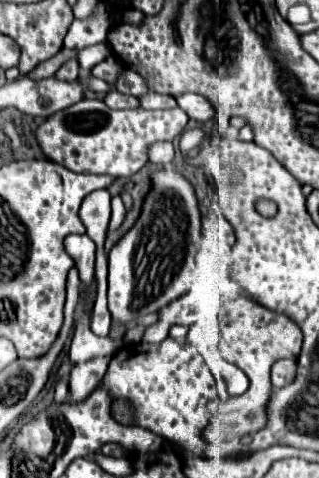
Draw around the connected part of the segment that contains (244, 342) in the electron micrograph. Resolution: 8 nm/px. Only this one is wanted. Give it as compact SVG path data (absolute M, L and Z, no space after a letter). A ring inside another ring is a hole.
M232 295L228 305L222 307L220 331L222 331L222 339L220 339L222 357L228 363L240 367L248 375L250 387L244 395L230 397L228 401L224 401L220 405L220 409L212 415L208 427L202 433L204 441L208 441L208 443L222 443L222 441L228 441L234 437L252 435L266 425L266 401L270 399L270 393L272 393L270 367L278 359L298 357L303 342L303 335L300 333L298 325L294 325L294 321L290 321L282 313L270 311L270 309L246 299L244 295L236 295L236 297Z

